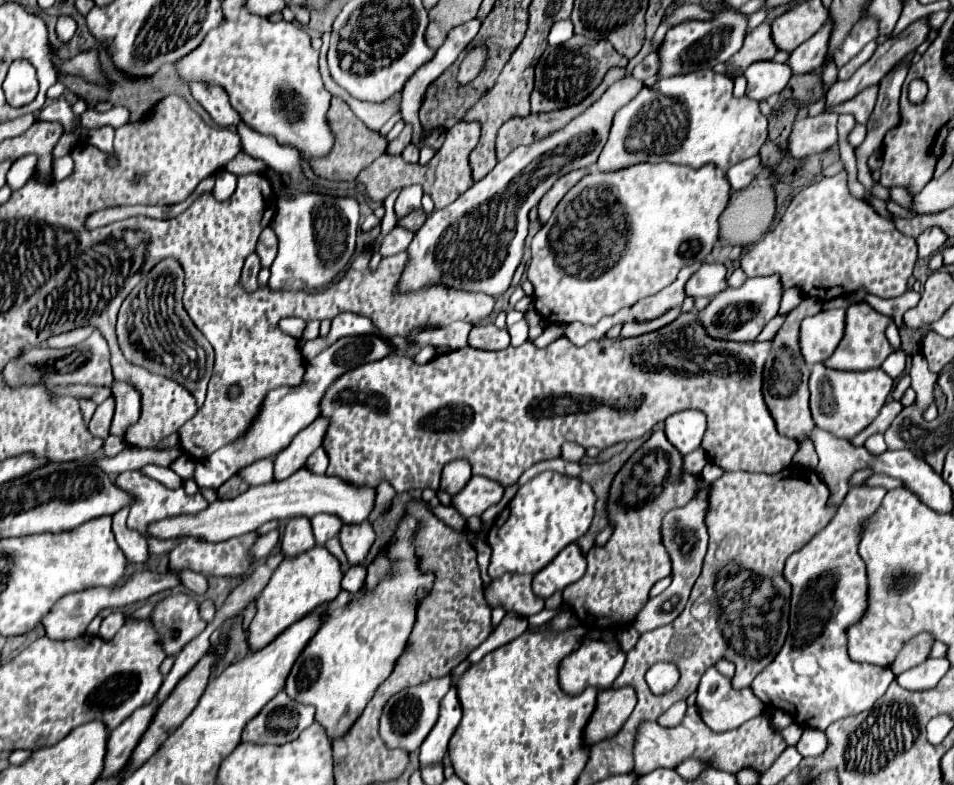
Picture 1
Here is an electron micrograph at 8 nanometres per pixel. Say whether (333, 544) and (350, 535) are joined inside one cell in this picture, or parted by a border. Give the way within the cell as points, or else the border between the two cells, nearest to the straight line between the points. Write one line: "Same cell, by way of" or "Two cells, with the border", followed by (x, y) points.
Two cells, with the border (338, 537), (340, 540), (341, 548), (345, 553), (347, 562), (349, 563), (350, 567)

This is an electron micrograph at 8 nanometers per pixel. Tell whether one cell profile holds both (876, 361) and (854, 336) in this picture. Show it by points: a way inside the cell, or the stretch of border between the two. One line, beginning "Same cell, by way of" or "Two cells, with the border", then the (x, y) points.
Same cell, by way of (868, 350)

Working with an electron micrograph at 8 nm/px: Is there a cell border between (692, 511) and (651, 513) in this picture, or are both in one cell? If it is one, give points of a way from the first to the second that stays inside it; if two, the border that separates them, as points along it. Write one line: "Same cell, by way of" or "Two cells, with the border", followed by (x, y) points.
Two cells, with the border (670, 575), (672, 564), (670, 556), (666, 553), (662, 543), (662, 519), (669, 510), (680, 508), (682, 505), (690, 502), (698, 489)

